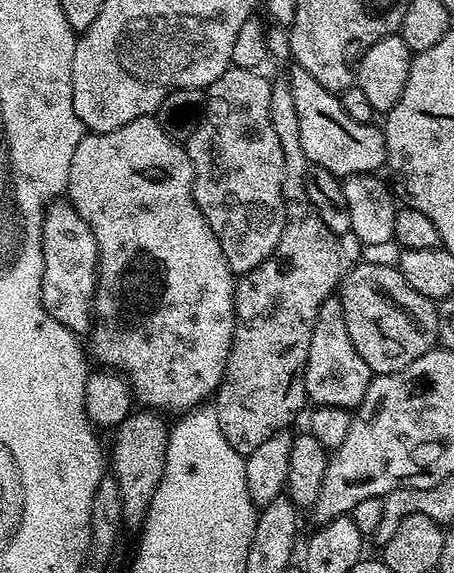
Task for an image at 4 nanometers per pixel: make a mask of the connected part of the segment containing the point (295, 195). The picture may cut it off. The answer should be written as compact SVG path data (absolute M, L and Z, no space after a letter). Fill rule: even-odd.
M274 80L271 91L271 127L283 147L283 199L285 200L285 226L283 235L271 255L259 267L244 274L233 290L233 342L227 359L221 386L215 394L215 408L219 427L236 453L248 455L262 446L276 433L288 430L297 412L307 405L305 395L305 364L311 347L311 331L315 331L315 319L319 307L328 297L334 296L343 276L343 260L340 255L338 234L323 223L319 211L307 196L305 176L309 170L307 155L299 143L299 114L295 111L295 95L288 80Z

